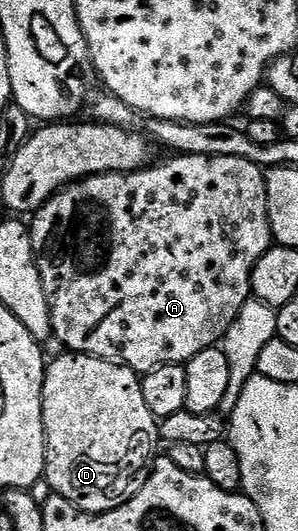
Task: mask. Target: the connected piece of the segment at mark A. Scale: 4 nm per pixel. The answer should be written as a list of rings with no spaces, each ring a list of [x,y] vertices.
[[[169,156],[166,162],[154,161],[142,170],[126,174],[96,174],[73,182],[54,194],[31,218],[34,243],[40,244],[37,256],[39,276],[43,280],[43,292],[51,308],[53,338],[61,341],[66,351],[102,358],[130,366],[137,375],[143,376],[160,366],[190,362],[199,352],[218,345],[231,328],[246,301],[251,298],[251,276],[255,264],[274,245],[269,223],[269,197],[265,183],[266,171],[251,164],[251,160],[239,160],[239,156]]]

